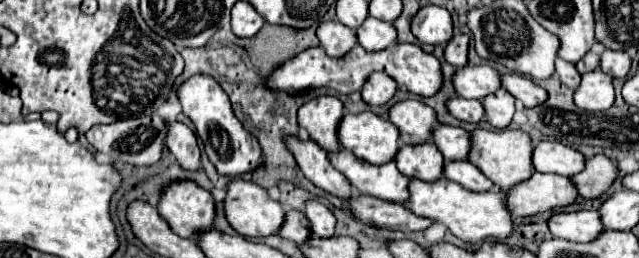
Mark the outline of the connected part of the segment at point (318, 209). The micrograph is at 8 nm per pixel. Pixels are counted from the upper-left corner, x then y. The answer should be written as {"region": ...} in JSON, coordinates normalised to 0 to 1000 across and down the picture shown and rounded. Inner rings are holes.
{"region":[[[496,775],[480,783],[480,798],[477,798],[477,837],[480,837],[484,860],[487,860],[487,899],[490,899],[490,915],[496,915],[496,922],[518,922],[518,915],[524,907],[524,868],[527,868],[527,853],[524,853],[521,822],[518,822],[512,798],[505,798],[502,783],[496,783]]]}

